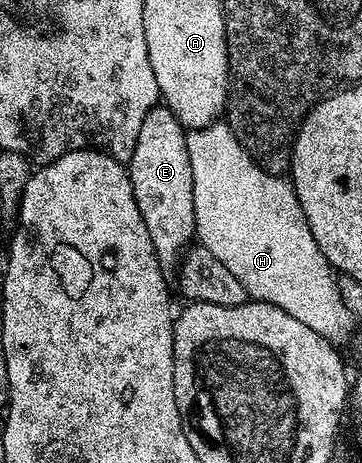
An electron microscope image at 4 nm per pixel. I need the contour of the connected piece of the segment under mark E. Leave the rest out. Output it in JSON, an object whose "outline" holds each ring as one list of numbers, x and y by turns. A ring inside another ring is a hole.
{"outline":[[166,105,153,106,148,116,144,116,140,136,136,136,136,148,128,163,132,192,136,196,140,216,144,216,158,263,167,276,175,273,184,251,195,237,194,177,192,160,188,160,186,135,187,131]]}

